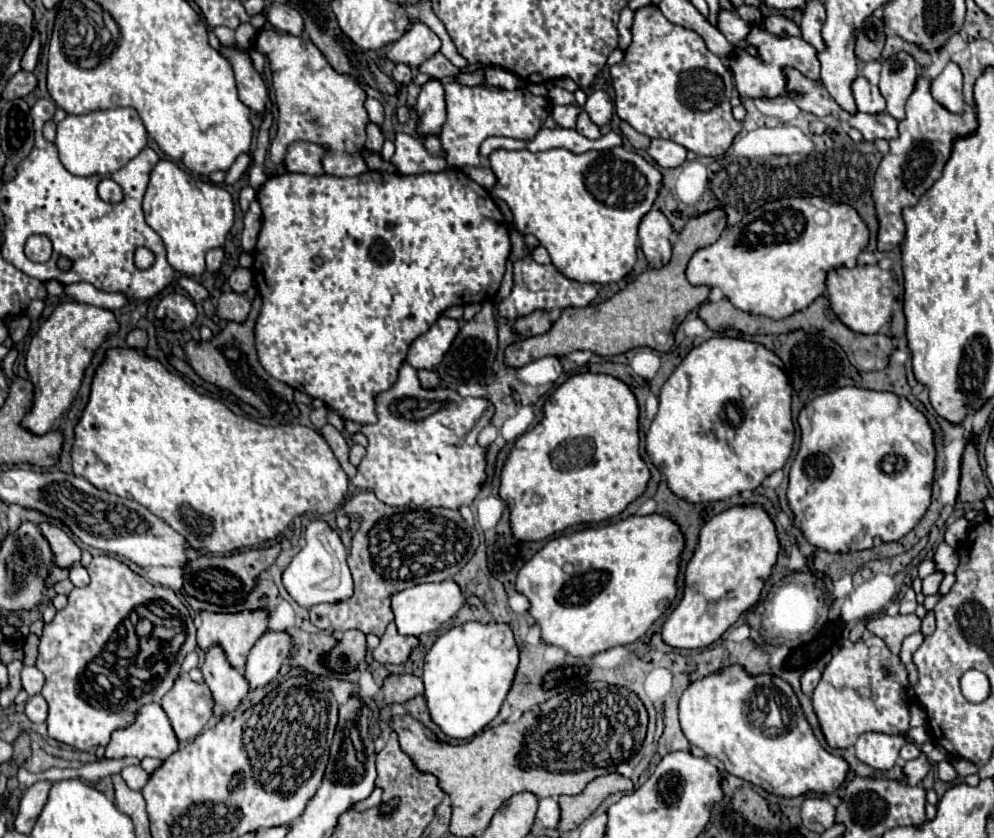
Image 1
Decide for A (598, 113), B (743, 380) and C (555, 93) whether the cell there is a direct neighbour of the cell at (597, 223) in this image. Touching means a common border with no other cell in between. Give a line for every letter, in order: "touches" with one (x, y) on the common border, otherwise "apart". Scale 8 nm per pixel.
A: apart
B: apart
C: apart

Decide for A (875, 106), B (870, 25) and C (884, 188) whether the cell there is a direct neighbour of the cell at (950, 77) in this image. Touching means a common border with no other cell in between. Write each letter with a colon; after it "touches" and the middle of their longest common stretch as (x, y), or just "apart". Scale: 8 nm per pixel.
A: apart
B: apart
C: touches (941, 103)

